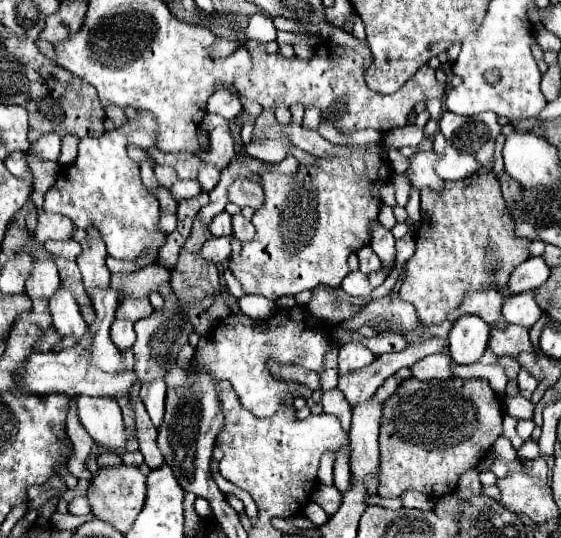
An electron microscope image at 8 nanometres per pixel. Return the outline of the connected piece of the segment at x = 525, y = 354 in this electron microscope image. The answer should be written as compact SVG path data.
M508 324L506 328L490 326L488 350L492 350L496 356L514 356L536 380L540 380L540 366L536 366L536 354L528 336L528 328L516 324Z

